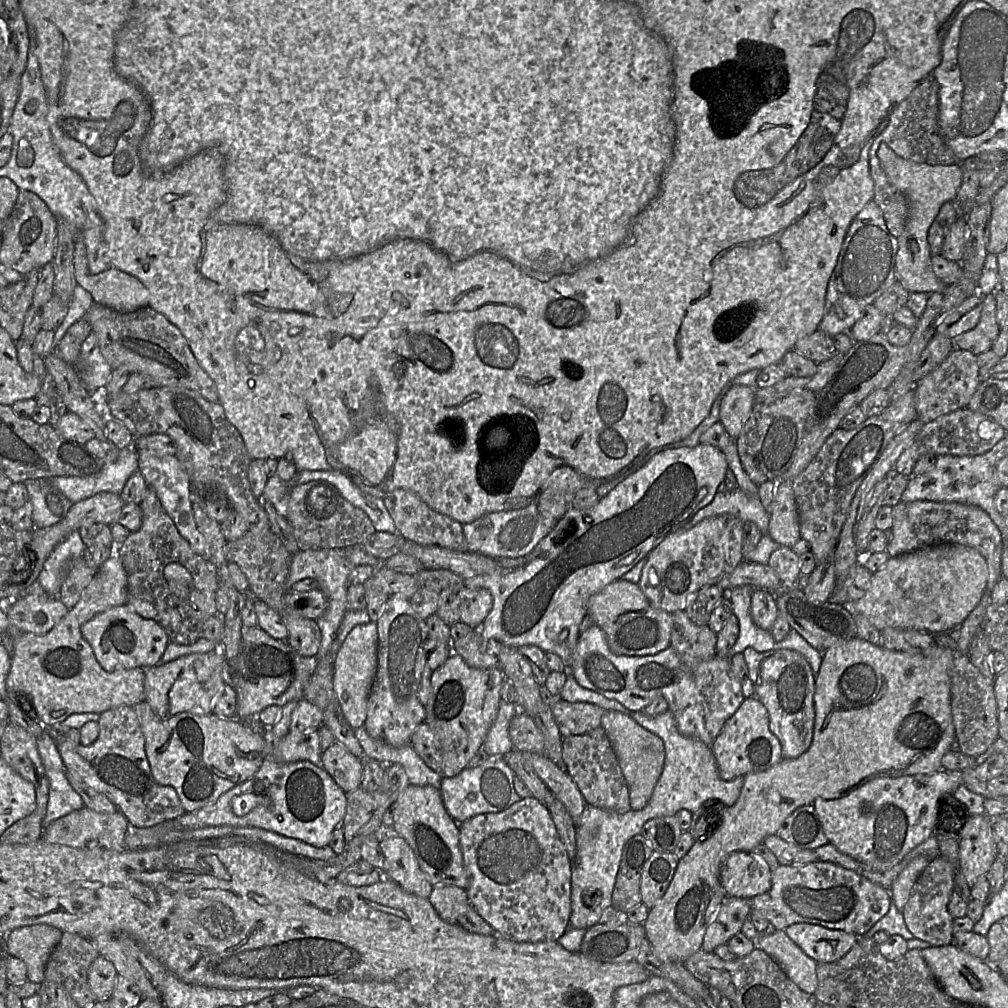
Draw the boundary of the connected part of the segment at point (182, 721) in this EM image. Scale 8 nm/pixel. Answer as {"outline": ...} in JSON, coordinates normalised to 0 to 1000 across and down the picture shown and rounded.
{"outline":[[[144,694],[131,701],[144,732],[144,745],[153,774],[175,784],[184,806],[209,799],[221,787],[250,773],[266,748],[277,757],[303,754],[319,761],[315,723],[288,724],[282,732],[268,737],[260,726],[237,712],[181,706],[161,714]]]}

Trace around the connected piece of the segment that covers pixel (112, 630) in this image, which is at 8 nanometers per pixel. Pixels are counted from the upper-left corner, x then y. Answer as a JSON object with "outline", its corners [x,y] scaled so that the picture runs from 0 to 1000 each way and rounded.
{"outline":[[[127,600],[112,602],[95,610],[80,621],[80,628],[97,658],[106,667],[154,661],[159,658],[169,637],[166,628],[155,616],[140,612]]]}

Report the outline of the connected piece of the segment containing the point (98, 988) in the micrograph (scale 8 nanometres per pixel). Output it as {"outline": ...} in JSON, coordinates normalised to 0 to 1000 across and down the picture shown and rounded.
{"outline":[[[98,947],[87,961],[87,975],[95,993],[108,993],[115,978],[117,965],[113,956]]]}

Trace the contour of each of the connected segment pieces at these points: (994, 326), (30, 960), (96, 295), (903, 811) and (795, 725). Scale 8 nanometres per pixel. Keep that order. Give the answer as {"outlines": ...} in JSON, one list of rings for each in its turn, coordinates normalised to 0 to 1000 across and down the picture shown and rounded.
{"outlines":[[[[985,291],[974,294],[970,321],[965,326],[945,335],[947,346],[961,348],[968,353],[983,346],[992,327],[988,318],[987,306],[988,299]]],[[[35,917],[16,921],[5,928],[9,947],[20,950],[27,958],[27,972],[38,977],[45,972],[47,953],[62,926],[50,918]]],[[[81,238],[74,240],[72,260],[76,282],[89,290],[94,301],[122,311],[148,304],[148,289],[136,275],[113,265],[90,272]]],[[[952,766],[871,770],[831,793],[812,791],[807,800],[822,836],[833,845],[864,860],[881,863],[927,827],[932,795],[954,779]]],[[[742,642],[737,647],[749,689],[763,708],[763,722],[772,732],[776,751],[788,753],[804,741],[809,716],[808,688],[810,670],[800,653],[791,646],[770,643],[752,647]]]]}

